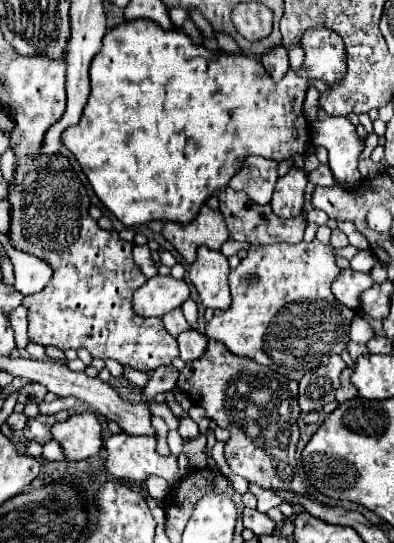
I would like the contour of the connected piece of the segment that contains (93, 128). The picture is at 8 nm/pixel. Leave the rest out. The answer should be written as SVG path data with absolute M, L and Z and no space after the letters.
M139 19L139 21L125 21L119 27L111 29L105 33L103 37L103 47L101 51L93 57L91 61L91 97L89 103L83 109L81 121L69 129L63 131L61 135L61 143L75 155L75 159L79 161L85 177L89 179L95 195L101 199L101 203L123 223L123 225L143 225L149 221L177 221L177 223L189 223L197 217L197 211L203 207L203 203L215 195L217 189L221 189L223 185L229 183L229 179L233 177L233 171L237 171L237 167L241 167L243 159L247 155L265 155L267 159L273 161L281 161L287 159L295 153L303 153L307 143L311 141L311 131L307 127L307 121L303 117L303 99L305 99L305 91L307 91L307 81L309 79L323 79L325 83L335 83L341 79L341 75L345 73L345 51L343 51L343 41L339 39L337 33L333 33L331 29L309 29L303 35L303 51L305 51L305 61L303 67L299 69L299 73L289 71L281 83L273 83L269 73L265 71L265 67L255 61L253 57L247 55L227 55L227 53L211 53L205 47L195 47L191 43L191 39L183 33L183 31L165 31L161 27L157 27L157 23L147 21L147 19Z

